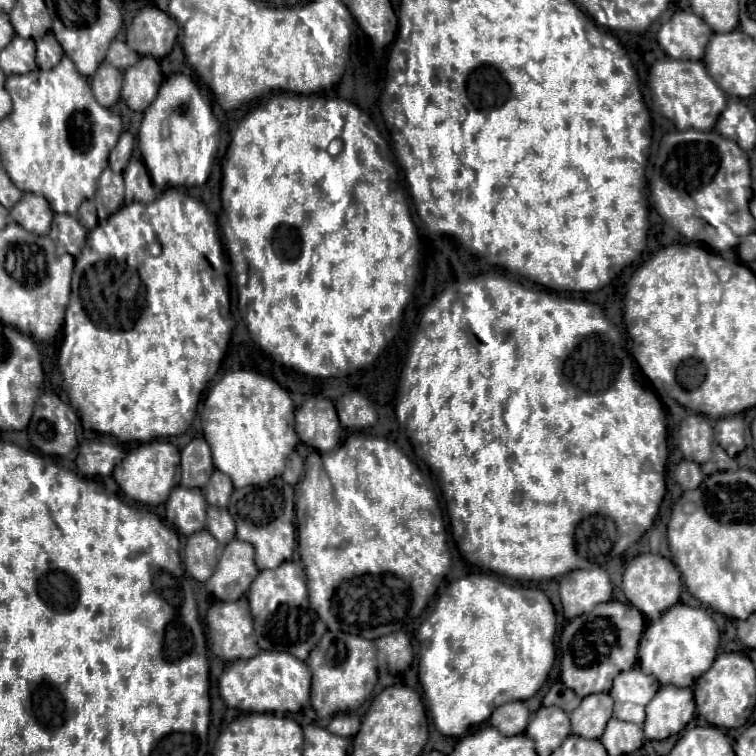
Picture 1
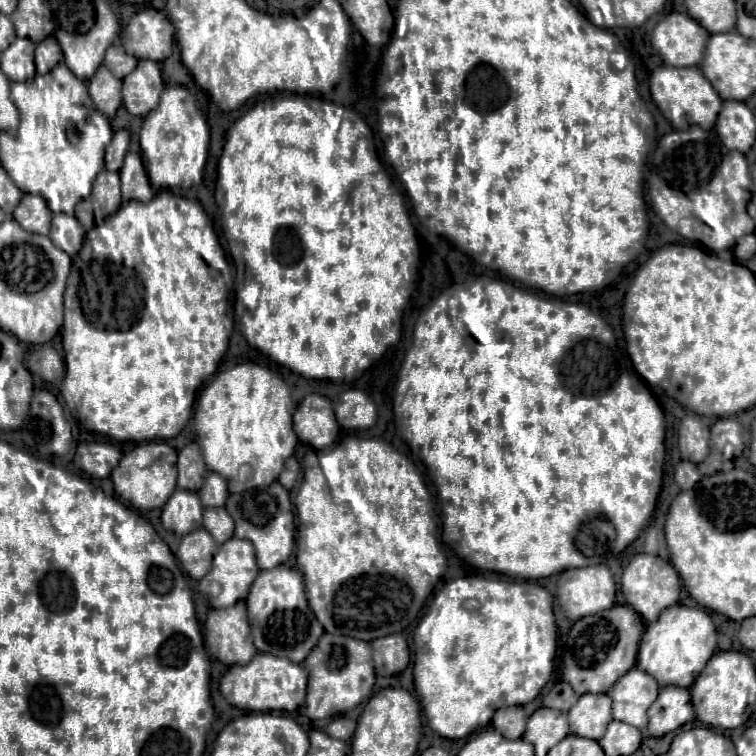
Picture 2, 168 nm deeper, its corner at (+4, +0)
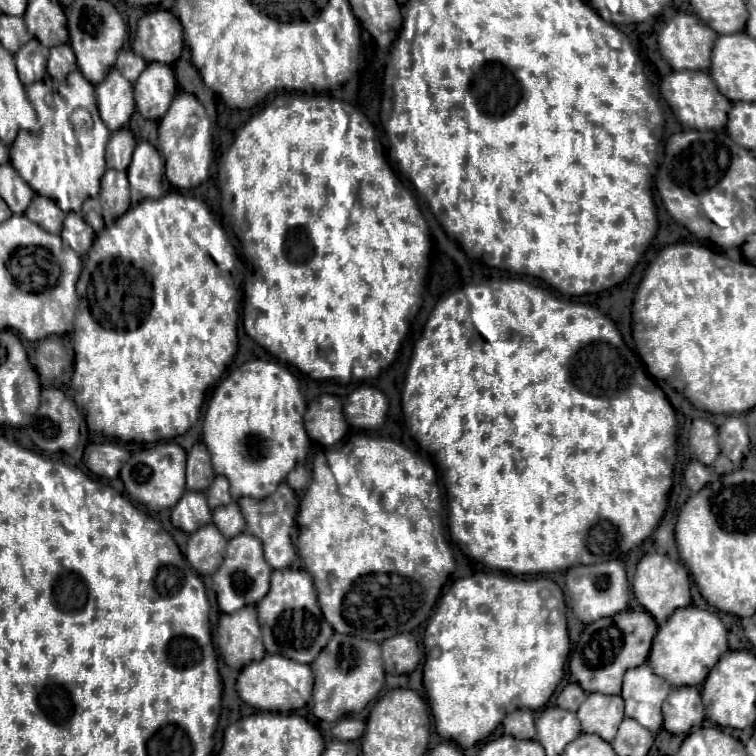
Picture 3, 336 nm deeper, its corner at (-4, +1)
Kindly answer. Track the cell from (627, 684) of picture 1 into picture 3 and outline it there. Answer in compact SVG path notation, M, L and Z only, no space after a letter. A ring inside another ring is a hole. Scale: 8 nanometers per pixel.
M648 664L628 670L622 686L626 716L638 720L642 726L656 734L662 726L660 708L670 690L672 686L662 676L656 676Z

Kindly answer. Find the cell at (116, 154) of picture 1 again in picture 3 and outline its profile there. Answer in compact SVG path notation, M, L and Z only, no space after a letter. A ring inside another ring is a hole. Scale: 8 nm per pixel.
M120 128L112 134L106 146L106 166L114 170L126 170L132 160L136 140L128 128Z

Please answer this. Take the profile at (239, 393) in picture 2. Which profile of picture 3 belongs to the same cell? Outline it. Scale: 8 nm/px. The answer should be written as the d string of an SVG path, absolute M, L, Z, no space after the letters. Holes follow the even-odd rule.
M250 360L231 371L214 390L206 416L204 416L204 444L212 456L216 474L222 474L230 482L230 494L234 500L242 496L266 498L278 488L286 474L298 464L305 462L310 438L304 427L306 402L300 391L298 380L292 372L279 362Z

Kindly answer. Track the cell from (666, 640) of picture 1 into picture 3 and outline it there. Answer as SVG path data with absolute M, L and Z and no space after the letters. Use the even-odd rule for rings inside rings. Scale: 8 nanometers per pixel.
M696 606L678 608L678 612L658 628L658 634L652 640L648 666L672 686L702 686L710 668L728 650L726 636L728 630L718 614Z

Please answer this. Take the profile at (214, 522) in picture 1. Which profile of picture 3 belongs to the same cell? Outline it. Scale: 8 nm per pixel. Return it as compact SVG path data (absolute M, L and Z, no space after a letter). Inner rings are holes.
M230 502L226 506L216 508L212 512L212 522L222 532L222 536L226 536L228 540L242 534L244 526L246 526L244 516L240 512L240 506L236 502Z

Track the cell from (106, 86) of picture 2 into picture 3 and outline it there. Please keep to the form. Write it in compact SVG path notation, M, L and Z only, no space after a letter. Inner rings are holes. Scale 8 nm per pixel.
M112 68L106 74L106 80L96 86L96 96L100 118L112 132L128 124L134 114L132 84L116 68Z

